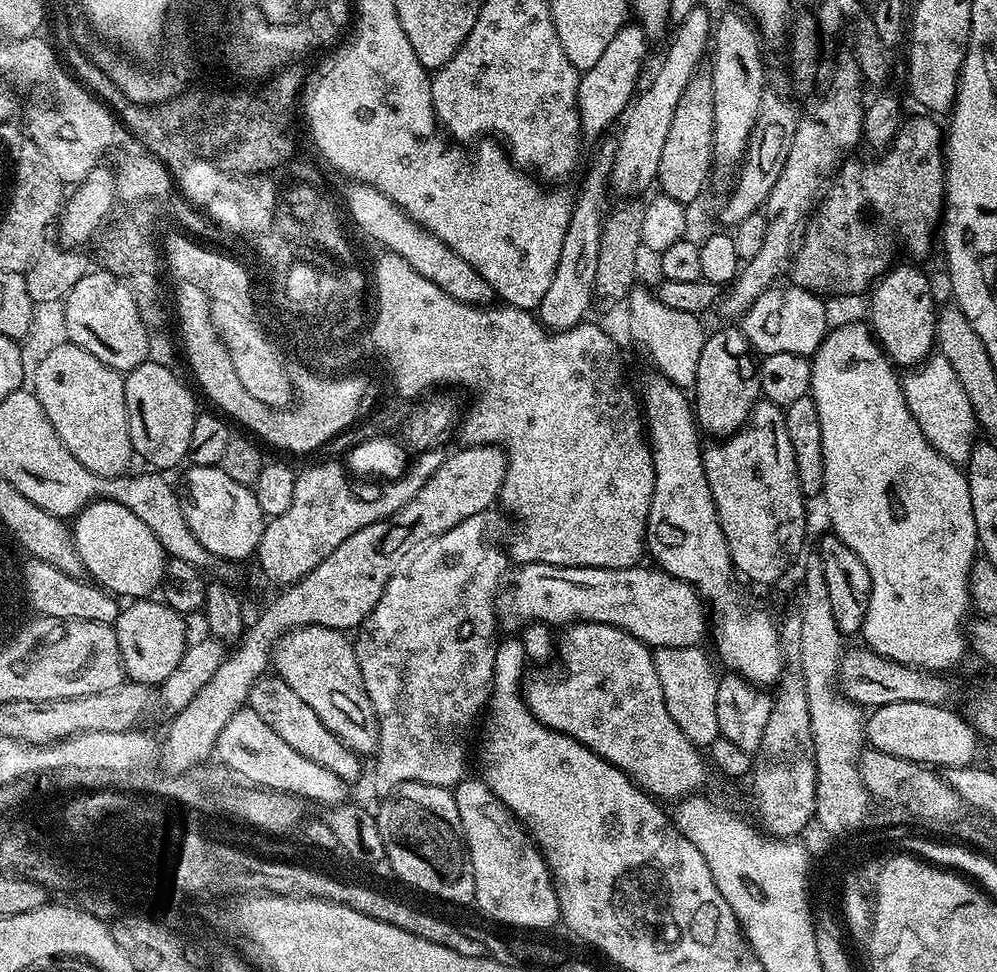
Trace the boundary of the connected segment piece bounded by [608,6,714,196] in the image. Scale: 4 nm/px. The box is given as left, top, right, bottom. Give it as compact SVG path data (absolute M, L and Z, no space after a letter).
M701 6L692 8L690 14L686 14L684 20L675 25L676 33L672 36L672 45L664 52L664 61L660 64L660 69L656 72L656 77L648 84L648 89L641 91L633 99L622 123L619 125L620 136L616 140L616 153L614 154L614 164L612 173L608 175L608 183L611 191L616 191L620 196L632 196L635 192L640 192L643 188L653 187L656 175L658 174L658 158L662 158L662 145L666 142L666 133L670 130L670 118L674 116L674 106L678 104L678 98L682 96L682 90L690 82L692 75L697 73L696 66L700 58L705 57L710 46L710 37L714 32L713 17L708 17L707 7Z

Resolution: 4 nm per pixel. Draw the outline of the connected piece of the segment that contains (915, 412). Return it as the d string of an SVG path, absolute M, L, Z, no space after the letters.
M933 354L905 376L908 377L903 377L902 380L904 405L924 437L931 442L934 450L942 453L951 464L967 465L972 445L978 436L978 425L974 410L970 406L970 398L966 398L966 390L962 390L962 382L958 382L958 374L954 374L954 366L950 366L944 356Z

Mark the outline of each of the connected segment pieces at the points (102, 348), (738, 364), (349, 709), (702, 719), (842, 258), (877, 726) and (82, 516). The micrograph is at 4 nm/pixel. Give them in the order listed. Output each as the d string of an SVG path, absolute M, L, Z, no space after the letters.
M90 270L63 299L63 331L71 343L82 346L98 362L127 374L148 360L146 326L138 314L132 290L112 272Z
M739 327L720 328L705 339L702 358L698 358L698 374L694 385L694 415L699 431L705 437L734 436L747 424L748 416L760 396L758 364L755 359L752 361L751 355L753 353L748 340Z
M308 625L285 633L277 643L273 667L294 694L306 702L320 720L357 755L379 749L380 724L358 666L355 645L341 629Z
M664 647L653 651L655 669L663 683L663 694L667 710L675 724L693 744L700 748L709 747L719 735L717 724L718 674L703 647Z
M919 114L913 120L905 119L900 125L899 132L888 145L884 156L880 161L868 160L863 164L860 160L845 159L840 167L834 173L834 179L827 185L826 191L819 197L814 211L807 217L803 225L804 245L795 249L794 255L790 260L790 269L792 268L791 283L798 288L807 288L809 292L825 294L824 292L837 292L840 296L852 296L855 292L867 293L873 287L875 281L884 275L886 269L893 263L892 255L901 248L904 252L909 252L912 256L924 256L932 248L932 235L937 235L938 225L942 220L942 213L946 207L946 197L944 195L944 145L942 139L942 128L935 124L933 117L928 114Z
M894 702L875 709L866 720L866 740L871 747L900 759L937 769L967 768L976 756L978 737L967 719L951 707L926 702Z
M95 500L74 517L71 530L85 573L101 588L120 598L148 598L161 587L166 563L162 546L146 522L126 506L113 500Z

